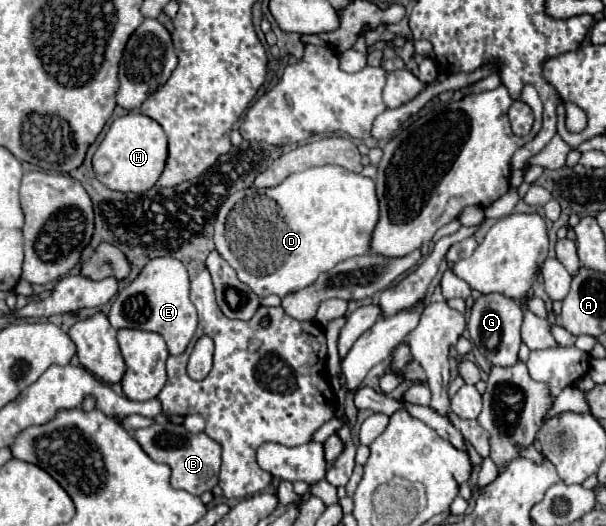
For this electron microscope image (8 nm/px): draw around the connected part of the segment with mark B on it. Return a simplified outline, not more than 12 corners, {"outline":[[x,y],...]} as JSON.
{"outline":[[152,424],[134,438],[172,468],[174,488],[218,484],[222,448],[204,432]]}

